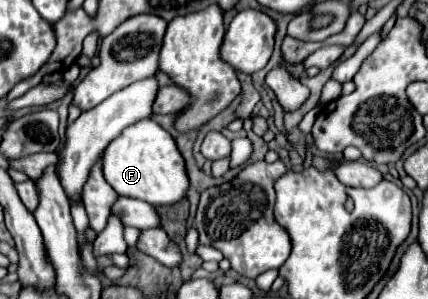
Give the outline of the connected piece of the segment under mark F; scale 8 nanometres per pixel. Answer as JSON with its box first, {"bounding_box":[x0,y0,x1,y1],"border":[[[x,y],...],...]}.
{"bounding_box":[102,118,188,204],"border":[[[152,118],[138,120],[108,144],[102,154],[102,172],[106,182],[120,196],[140,198],[148,204],[174,204],[188,192],[184,158],[180,156],[172,136]]]}

